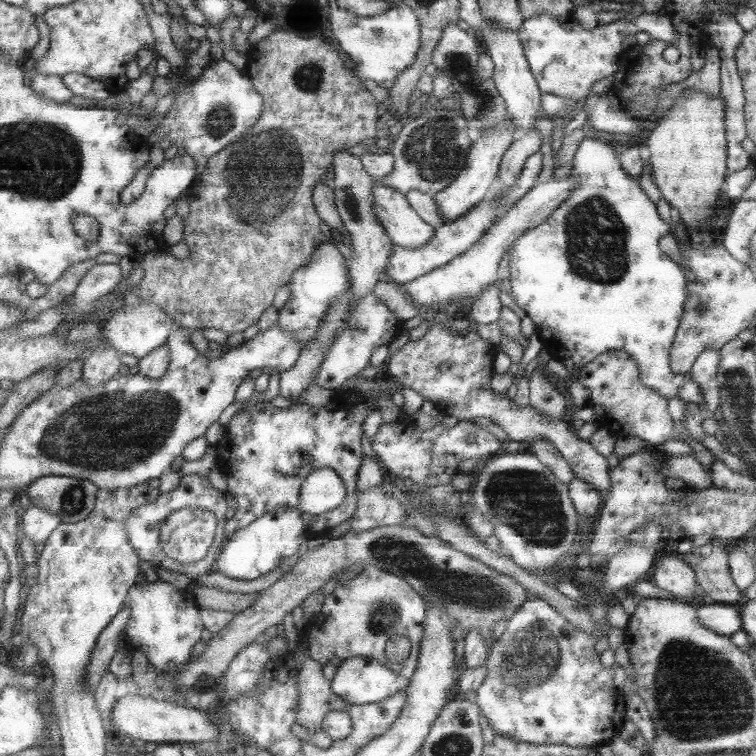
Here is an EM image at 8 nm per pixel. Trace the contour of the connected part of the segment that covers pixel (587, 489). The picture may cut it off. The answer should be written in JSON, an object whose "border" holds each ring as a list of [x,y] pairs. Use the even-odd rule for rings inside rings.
{"border":[[[574,478],[569,482],[569,497],[578,513],[579,520],[597,517],[600,514],[603,496],[588,482]]]}

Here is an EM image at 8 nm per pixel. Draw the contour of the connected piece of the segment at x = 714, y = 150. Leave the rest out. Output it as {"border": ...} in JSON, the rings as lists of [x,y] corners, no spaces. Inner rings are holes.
{"border":[[[694,88],[687,97],[678,100],[676,104],[664,114],[652,121],[652,134],[648,137],[647,145],[650,149],[650,166],[652,178],[658,187],[661,200],[670,204],[680,212],[680,219],[686,227],[701,230],[709,222],[714,212],[716,200],[727,176],[727,140],[724,128],[724,100],[721,97],[712,98],[706,92],[698,92]]]}

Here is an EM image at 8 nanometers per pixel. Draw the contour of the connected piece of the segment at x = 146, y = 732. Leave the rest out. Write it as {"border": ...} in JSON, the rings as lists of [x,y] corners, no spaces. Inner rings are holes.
{"border":[[[129,691],[115,705],[113,725],[116,728],[116,734],[125,742],[138,738],[146,743],[156,742],[159,746],[164,744],[185,745],[189,742],[208,744],[218,741],[220,736],[220,725],[212,722],[208,712],[168,703],[161,696],[132,695]]]}

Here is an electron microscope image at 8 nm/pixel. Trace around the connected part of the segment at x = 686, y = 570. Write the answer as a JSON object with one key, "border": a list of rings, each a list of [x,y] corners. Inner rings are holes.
{"border":[[[662,552],[652,578],[652,583],[662,590],[668,590],[676,600],[696,596],[695,572],[681,556],[667,556]]]}

